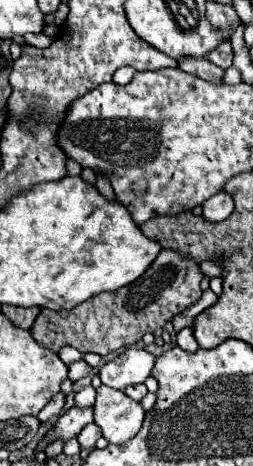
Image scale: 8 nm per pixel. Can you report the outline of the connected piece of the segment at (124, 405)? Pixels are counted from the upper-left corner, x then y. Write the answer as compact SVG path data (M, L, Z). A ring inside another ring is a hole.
M106 385L98 387L94 405L94 423L102 429L102 435L110 443L124 443L136 431L140 431L144 421L144 409L140 403L132 401L124 391Z

